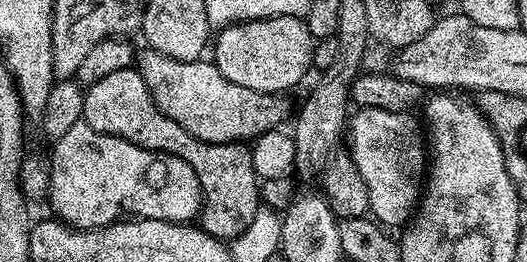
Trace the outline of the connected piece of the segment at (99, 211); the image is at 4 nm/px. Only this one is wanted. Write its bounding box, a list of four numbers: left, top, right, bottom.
[48,122,202,230]

